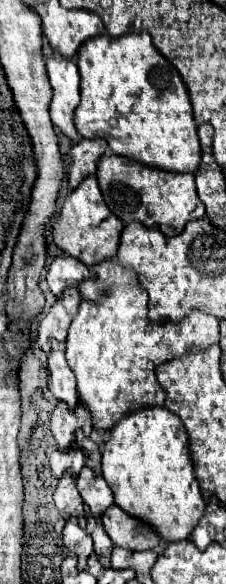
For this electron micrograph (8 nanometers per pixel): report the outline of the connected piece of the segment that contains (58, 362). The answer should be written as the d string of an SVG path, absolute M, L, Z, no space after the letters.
M51 340L51 354L49 354L49 390L51 394L65 402L69 406L69 410L73 412L75 406L79 404L77 398L77 384L75 384L75 376L65 360L65 344Z

